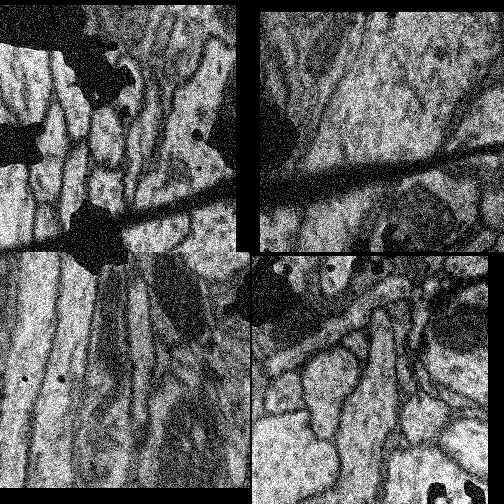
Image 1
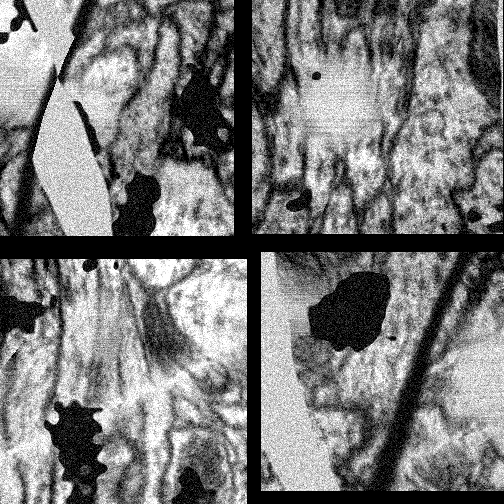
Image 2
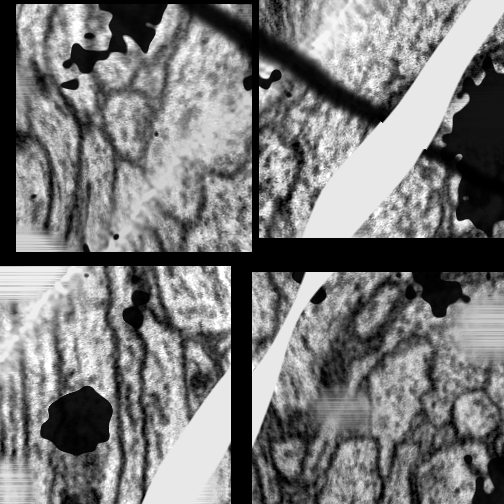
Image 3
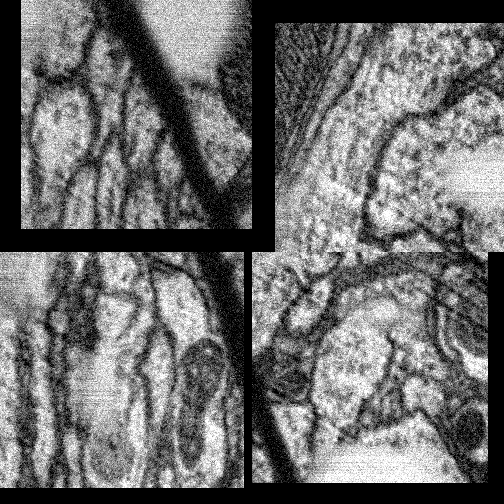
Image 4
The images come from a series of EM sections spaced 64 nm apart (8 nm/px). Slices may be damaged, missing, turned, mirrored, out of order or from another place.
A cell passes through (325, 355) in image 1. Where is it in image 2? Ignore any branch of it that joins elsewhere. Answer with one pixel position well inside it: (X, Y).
(109, 82)

